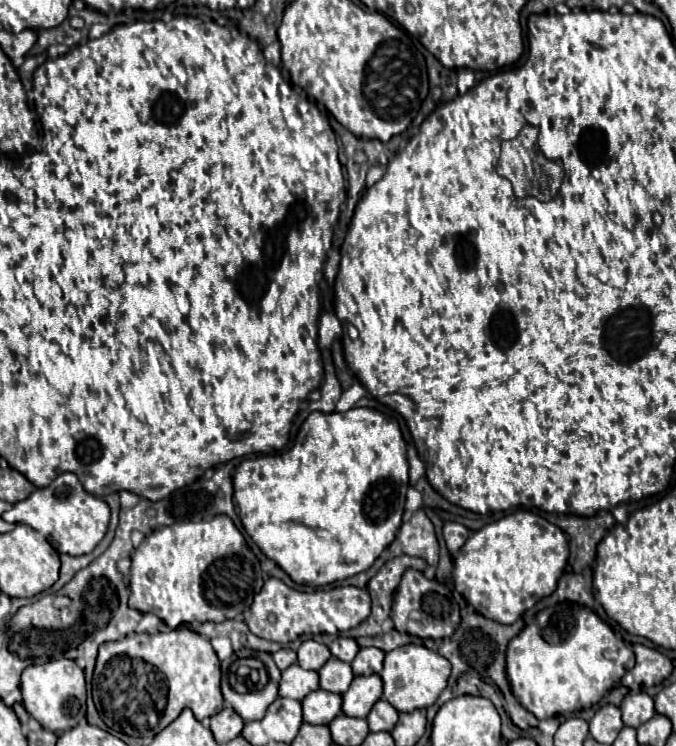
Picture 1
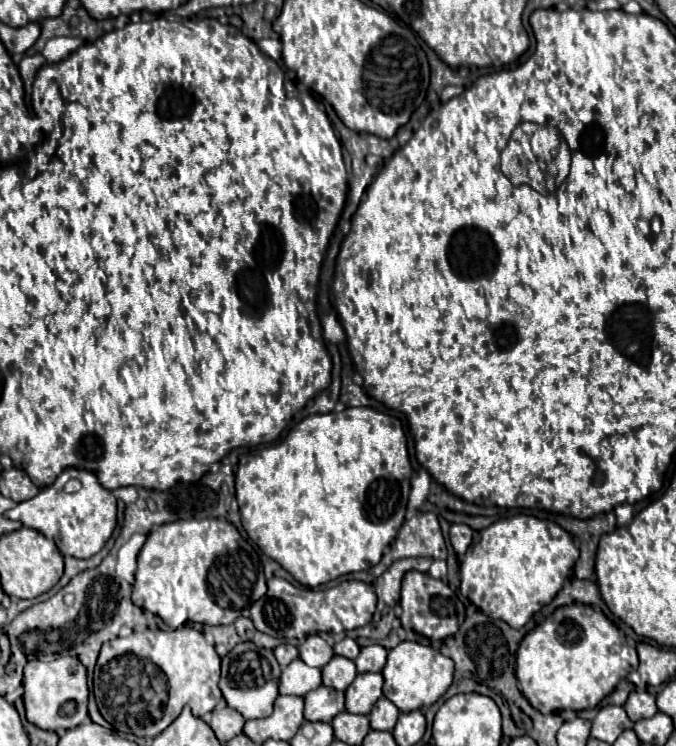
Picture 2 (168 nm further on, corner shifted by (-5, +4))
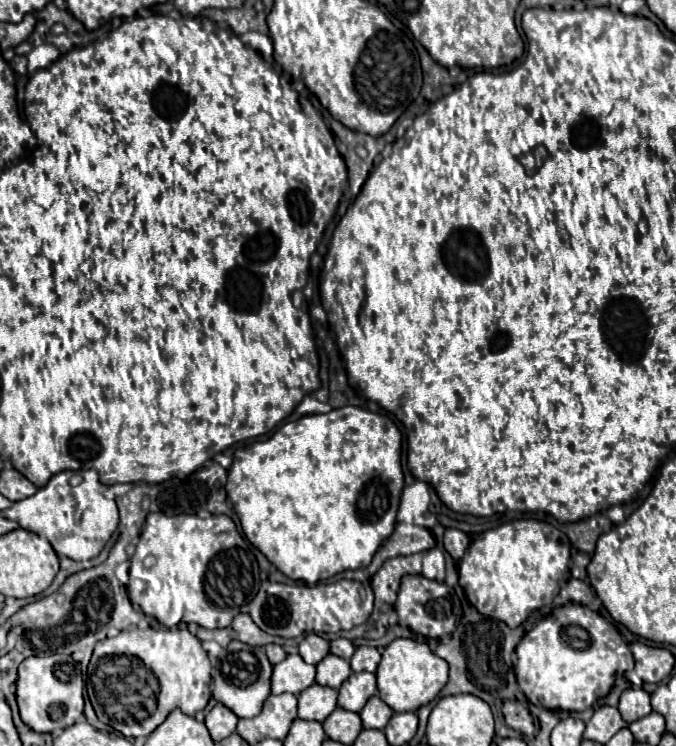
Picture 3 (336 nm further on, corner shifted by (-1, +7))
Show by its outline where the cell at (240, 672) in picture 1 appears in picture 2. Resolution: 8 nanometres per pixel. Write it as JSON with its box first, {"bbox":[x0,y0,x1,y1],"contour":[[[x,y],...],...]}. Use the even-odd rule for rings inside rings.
{"bbox":[220,642,280,720],"contour":[[[250,642],[238,644],[234,650],[230,650],[222,658],[222,678],[220,678],[220,690],[234,710],[240,710],[246,720],[252,718],[266,718],[272,714],[274,700],[278,698],[278,682],[280,682],[280,666],[270,650],[258,648]]]}

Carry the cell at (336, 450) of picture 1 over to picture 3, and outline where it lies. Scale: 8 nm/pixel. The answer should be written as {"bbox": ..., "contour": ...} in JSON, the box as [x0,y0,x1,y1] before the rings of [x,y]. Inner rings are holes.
{"bbox":[226,407,404,583],"contour":[[[342,407],[342,409],[332,409],[326,415],[304,415],[298,421],[290,421],[290,423],[282,425],[266,441],[254,441],[246,447],[236,449],[234,463],[228,469],[226,491],[228,491],[228,497],[234,505],[234,511],[236,511],[238,519],[242,523],[242,531],[244,531],[246,539],[256,549],[260,549],[270,563],[274,563],[286,577],[290,577],[294,581],[318,583],[318,581],[330,579],[336,573],[342,573],[346,569],[368,567],[376,549],[394,531],[396,511],[398,511],[400,495],[402,495],[402,487],[404,487],[404,477],[402,477],[402,467],[400,467],[400,443],[402,443],[402,435],[400,435],[398,427],[394,425],[394,421],[390,417],[380,415],[380,413],[372,413],[372,411],[366,411],[366,409],[360,409],[360,407]]]}

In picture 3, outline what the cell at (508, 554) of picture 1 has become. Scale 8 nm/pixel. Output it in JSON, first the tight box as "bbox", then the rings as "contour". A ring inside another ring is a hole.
{"bbox":[458,519,570,627],"contour":[[[518,519],[478,535],[458,565],[460,585],[470,603],[486,617],[518,627],[528,615],[548,603],[560,591],[560,577],[568,573],[570,539],[548,523]]]}

